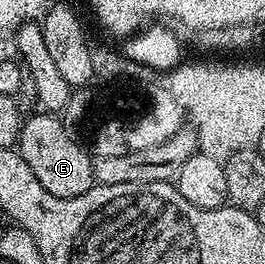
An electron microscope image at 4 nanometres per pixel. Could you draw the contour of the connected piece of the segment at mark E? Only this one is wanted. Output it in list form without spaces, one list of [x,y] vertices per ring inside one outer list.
[[[37,111],[34,117],[26,116],[21,126],[21,138],[18,139],[16,148],[21,154],[21,158],[31,167],[31,175],[43,183],[51,195],[60,197],[74,197],[83,195],[83,191],[93,188],[94,158],[90,150],[85,149],[69,134],[67,126],[61,122],[60,116],[48,111]]]

